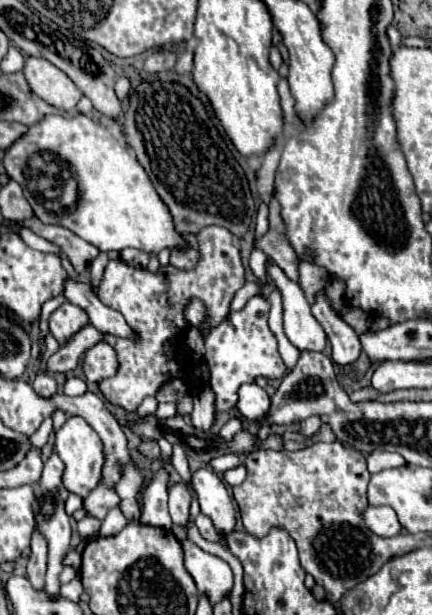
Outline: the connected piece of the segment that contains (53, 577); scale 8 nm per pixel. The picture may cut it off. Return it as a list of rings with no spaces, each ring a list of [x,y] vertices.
[[[62,487],[60,489],[60,503],[58,509],[52,517],[44,519],[38,517],[40,531],[48,539],[48,567],[45,575],[45,589],[48,593],[58,593],[60,572],[63,570],[62,557],[70,549],[70,517],[64,513],[64,499],[68,497],[68,491]]]

